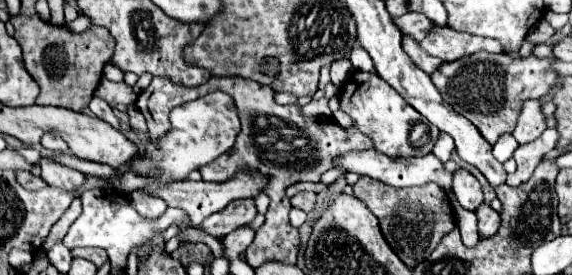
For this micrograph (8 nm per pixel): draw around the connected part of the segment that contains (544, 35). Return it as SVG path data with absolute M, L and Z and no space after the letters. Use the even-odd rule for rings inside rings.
M540 21L538 27L536 27L526 39L534 39L534 43L544 43L544 41L548 41L552 35L554 35L552 25L550 25L548 21Z

